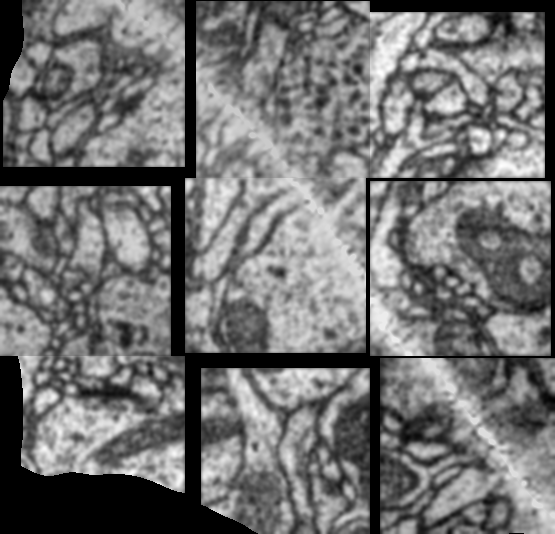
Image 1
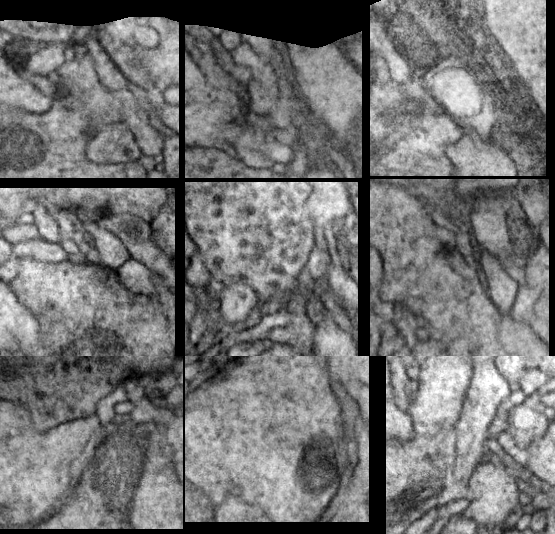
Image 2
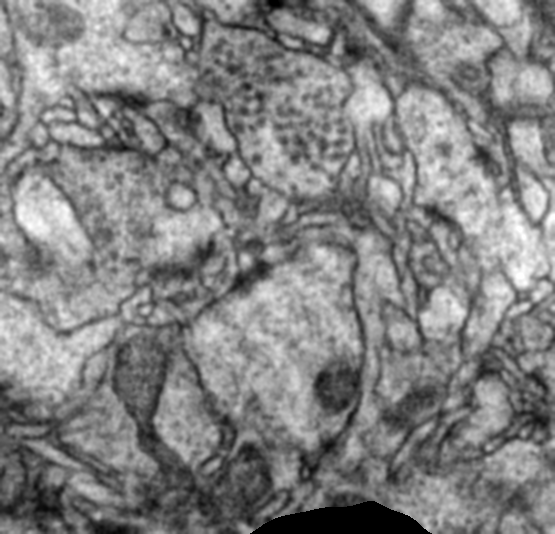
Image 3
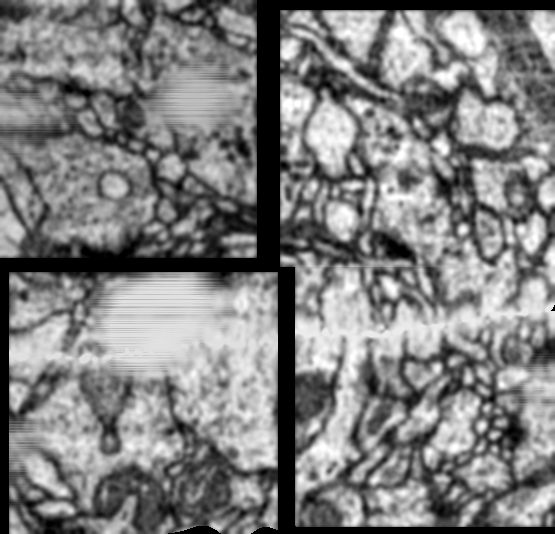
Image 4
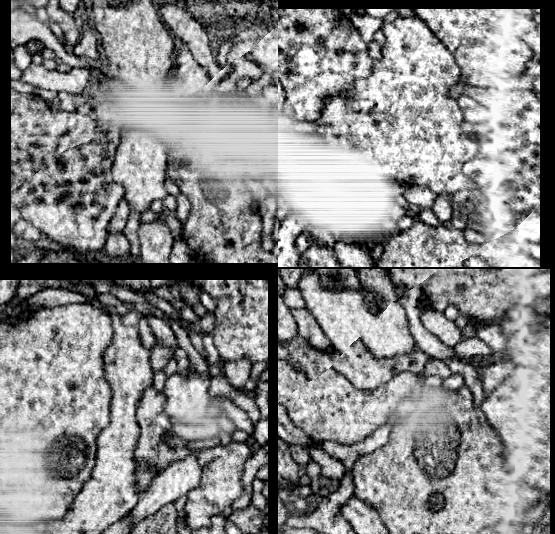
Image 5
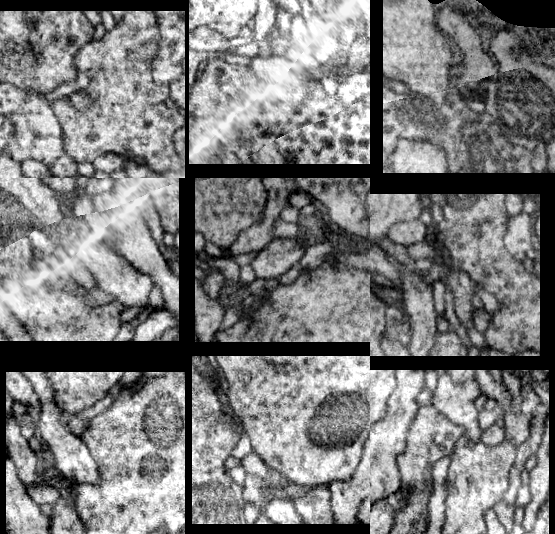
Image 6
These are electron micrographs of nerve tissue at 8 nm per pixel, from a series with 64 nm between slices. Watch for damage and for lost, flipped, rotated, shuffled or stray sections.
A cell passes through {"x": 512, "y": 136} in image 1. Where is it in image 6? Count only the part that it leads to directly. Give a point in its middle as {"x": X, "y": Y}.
{"x": 34, "y": 170}

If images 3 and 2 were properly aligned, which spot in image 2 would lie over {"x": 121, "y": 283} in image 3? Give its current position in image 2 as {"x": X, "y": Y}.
{"x": 95, "y": 382}

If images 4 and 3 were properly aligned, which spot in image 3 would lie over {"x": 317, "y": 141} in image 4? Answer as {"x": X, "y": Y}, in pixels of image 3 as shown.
{"x": 354, "y": 119}

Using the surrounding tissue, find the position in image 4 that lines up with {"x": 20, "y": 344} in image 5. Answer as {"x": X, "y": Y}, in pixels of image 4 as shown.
{"x": 231, "y": 298}

